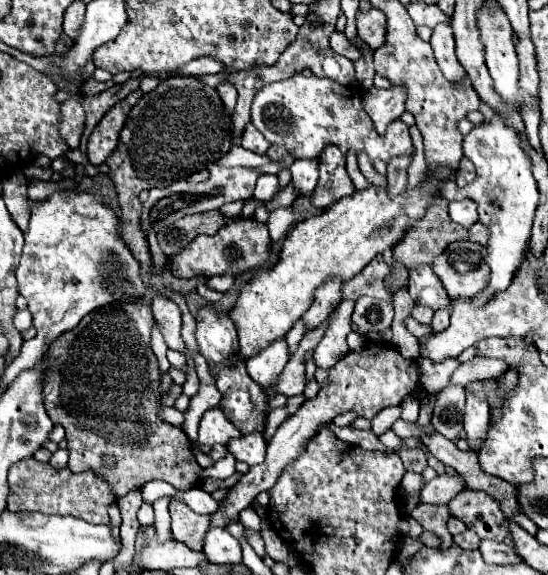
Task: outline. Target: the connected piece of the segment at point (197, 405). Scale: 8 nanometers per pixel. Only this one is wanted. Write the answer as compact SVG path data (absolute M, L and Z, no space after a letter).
M195 354L193 360L195 360L195 370L197 370L201 388L199 388L199 392L191 398L189 408L187 408L187 412L183 414L183 431L190 440L196 441L198 438L199 422L203 414L209 410L209 408L217 408L223 396L221 396L219 388L215 386L213 378L211 378L211 374L209 374L209 370L207 370L207 362L201 360L199 354Z

